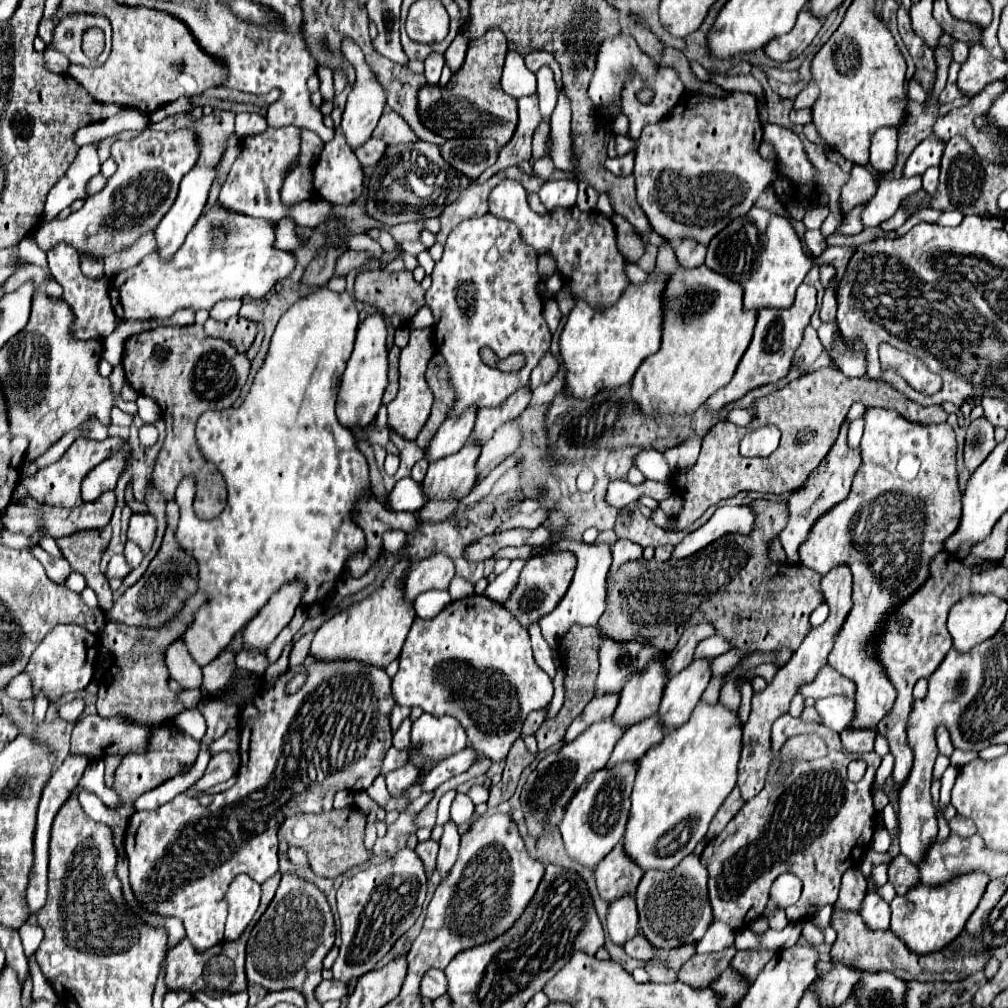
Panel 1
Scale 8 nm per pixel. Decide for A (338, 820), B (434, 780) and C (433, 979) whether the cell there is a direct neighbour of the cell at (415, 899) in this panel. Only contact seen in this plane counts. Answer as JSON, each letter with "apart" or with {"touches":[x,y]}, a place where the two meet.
{"A":{"touches":[360,866]},"B":"apart","C":"apart"}

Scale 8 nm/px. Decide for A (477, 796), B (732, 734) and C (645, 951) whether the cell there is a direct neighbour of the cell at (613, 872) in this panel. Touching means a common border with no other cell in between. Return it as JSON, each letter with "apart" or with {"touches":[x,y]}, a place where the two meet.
{"A":"apart","B":{"touches":[631,857]},"C":"apart"}

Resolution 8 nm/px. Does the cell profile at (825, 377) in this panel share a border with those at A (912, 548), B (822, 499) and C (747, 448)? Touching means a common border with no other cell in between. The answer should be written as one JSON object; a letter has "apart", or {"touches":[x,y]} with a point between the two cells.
{"A":{"touches":[905,417]},"B":{"touches":[825,455]},"C":{"touches":[756,456]}}

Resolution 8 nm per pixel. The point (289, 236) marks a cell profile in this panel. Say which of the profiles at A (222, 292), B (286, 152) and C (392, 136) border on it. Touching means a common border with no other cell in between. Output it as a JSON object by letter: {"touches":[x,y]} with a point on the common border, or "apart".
{"A":{"touches":[274,240]},"B":{"touches":[287,218]},"C":"apart"}

